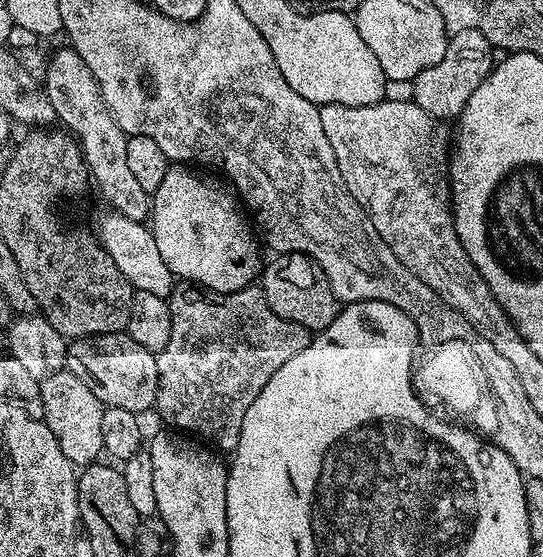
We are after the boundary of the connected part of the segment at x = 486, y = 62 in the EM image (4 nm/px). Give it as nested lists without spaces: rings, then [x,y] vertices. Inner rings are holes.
[[[462,29],[460,33],[450,34],[445,55],[441,55],[441,63],[433,63],[421,75],[414,80],[413,97],[417,107],[421,111],[429,111],[429,115],[438,117],[440,121],[447,123],[458,118],[459,112],[469,103],[473,91],[481,87],[481,83],[490,75],[493,68],[491,61],[493,47],[485,35],[476,29]]]

